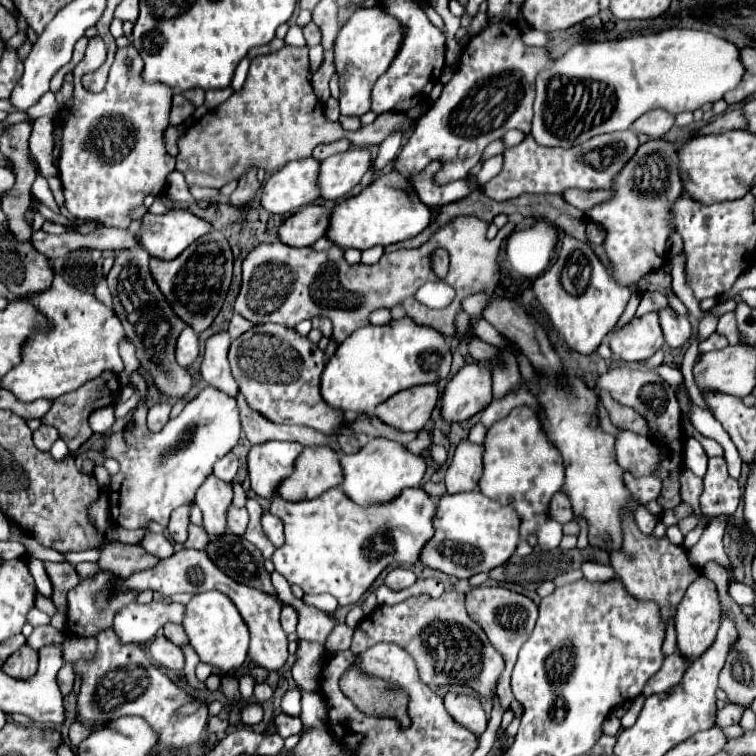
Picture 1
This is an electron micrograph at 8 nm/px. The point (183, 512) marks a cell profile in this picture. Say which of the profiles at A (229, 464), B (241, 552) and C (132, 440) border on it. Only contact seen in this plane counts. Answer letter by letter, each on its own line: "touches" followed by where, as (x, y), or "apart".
A: apart
B: apart
C: touches (175, 509)

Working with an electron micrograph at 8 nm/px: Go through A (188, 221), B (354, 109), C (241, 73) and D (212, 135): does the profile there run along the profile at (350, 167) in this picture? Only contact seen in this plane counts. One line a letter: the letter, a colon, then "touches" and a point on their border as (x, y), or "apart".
A: apart
B: apart
C: apart
D: touches (360, 147)

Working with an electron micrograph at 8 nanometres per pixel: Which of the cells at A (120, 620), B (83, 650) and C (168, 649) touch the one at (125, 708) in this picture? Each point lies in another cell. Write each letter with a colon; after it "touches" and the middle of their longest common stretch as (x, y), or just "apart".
A: touches (124, 644)
B: touches (93, 655)
C: touches (152, 659)

